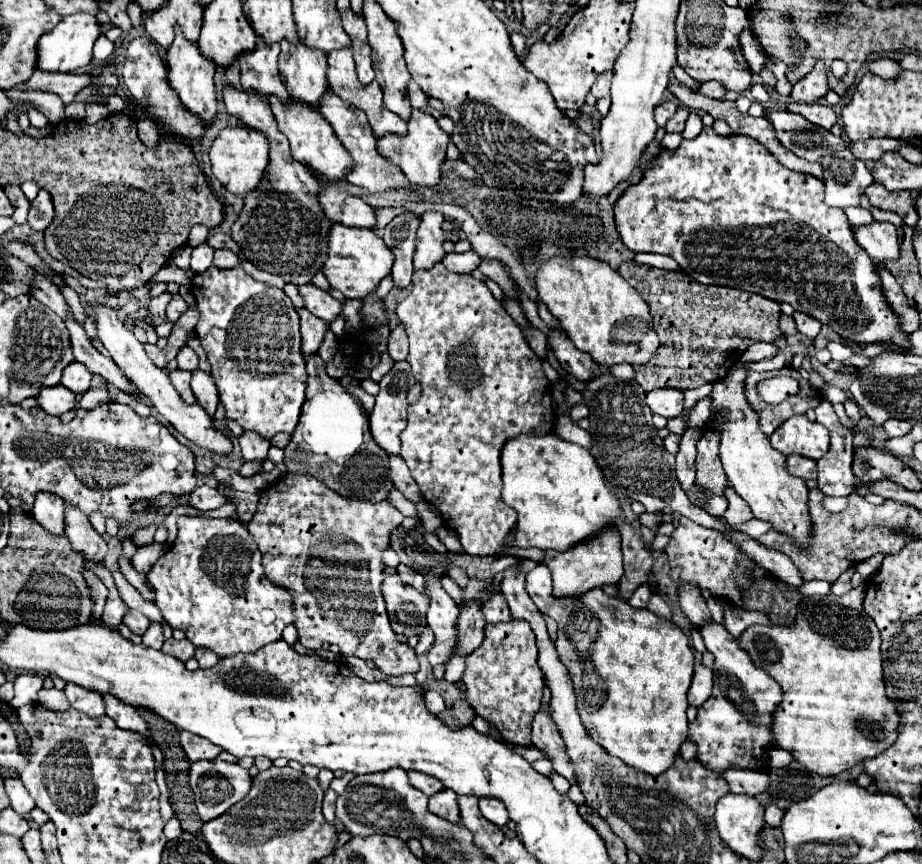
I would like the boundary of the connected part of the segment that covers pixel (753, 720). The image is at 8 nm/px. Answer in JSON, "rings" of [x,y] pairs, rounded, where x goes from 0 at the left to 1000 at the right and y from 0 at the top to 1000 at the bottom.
{"rings":[[[765,722],[758,731],[765,741],[765,750],[775,759],[775,794],[769,810],[758,819],[756,831],[747,838],[747,856],[756,861],[756,880],[778,896],[791,889],[828,894],[834,889],[832,870],[843,866],[836,831],[838,819],[847,815],[847,794],[834,780],[817,771],[812,757],[782,722]]]}

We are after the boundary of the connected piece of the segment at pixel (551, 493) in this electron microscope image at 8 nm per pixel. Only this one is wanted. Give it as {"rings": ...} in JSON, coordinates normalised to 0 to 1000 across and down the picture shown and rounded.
{"rings":[[[604,502],[563,505],[552,509],[543,521],[546,539],[546,579],[561,590],[561,613],[548,620],[546,634],[587,634],[615,639],[621,630],[643,623],[656,611],[667,611],[674,618],[674,637],[678,667],[671,671],[671,692],[682,697],[684,688],[704,671],[708,641],[695,620],[678,604],[671,576],[656,563],[654,549],[648,542],[637,519],[608,509]]]}

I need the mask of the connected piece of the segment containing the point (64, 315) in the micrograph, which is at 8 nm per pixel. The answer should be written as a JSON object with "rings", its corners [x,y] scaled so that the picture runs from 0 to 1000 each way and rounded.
{"rings":[[[40,319],[36,333],[34,333],[34,340],[44,350],[49,352],[51,356],[55,356],[62,366],[66,366],[66,370],[73,370],[77,366],[77,356],[73,354],[66,336],[62,331],[57,331],[51,322],[47,319]]]}

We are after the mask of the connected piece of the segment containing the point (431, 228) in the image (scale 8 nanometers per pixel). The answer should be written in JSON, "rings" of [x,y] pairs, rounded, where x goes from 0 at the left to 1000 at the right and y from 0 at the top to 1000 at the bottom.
{"rings":[[[463,245],[457,252],[450,275],[450,296],[448,306],[452,313],[465,313],[470,306],[483,299],[480,289],[483,266],[480,266],[480,250],[476,245]]]}

